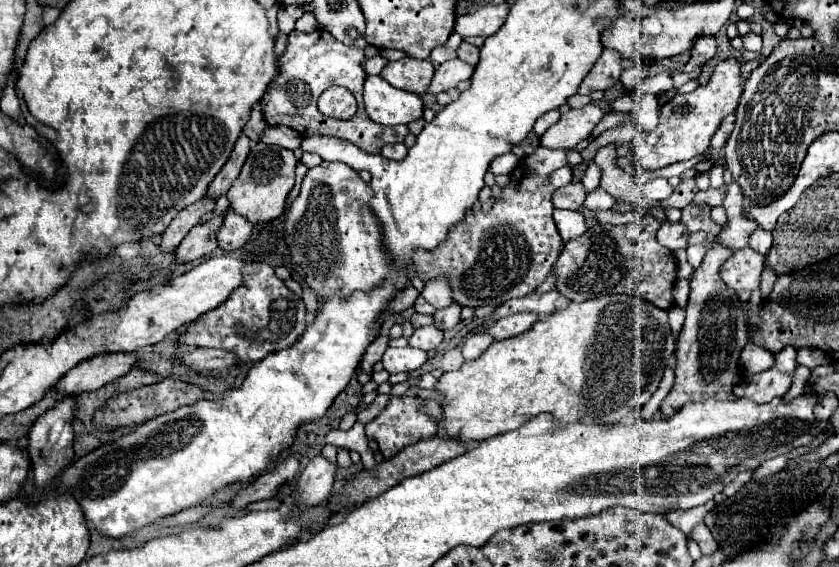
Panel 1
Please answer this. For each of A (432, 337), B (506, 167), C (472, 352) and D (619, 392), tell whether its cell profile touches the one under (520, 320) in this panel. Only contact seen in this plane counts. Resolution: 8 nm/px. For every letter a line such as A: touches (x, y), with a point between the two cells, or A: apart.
A: apart
B: apart
C: touches (489, 335)
D: touches (517, 334)

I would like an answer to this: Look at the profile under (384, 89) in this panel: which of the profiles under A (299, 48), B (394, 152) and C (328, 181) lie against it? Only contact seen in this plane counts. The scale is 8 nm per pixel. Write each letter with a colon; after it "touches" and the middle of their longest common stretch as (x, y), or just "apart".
A: touches (369, 116)
B: apart
C: apart

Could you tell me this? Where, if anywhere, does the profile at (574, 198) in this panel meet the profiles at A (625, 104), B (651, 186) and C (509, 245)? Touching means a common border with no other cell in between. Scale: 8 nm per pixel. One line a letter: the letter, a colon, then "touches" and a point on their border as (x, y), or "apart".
A: apart
B: apart
C: touches (551, 199)

